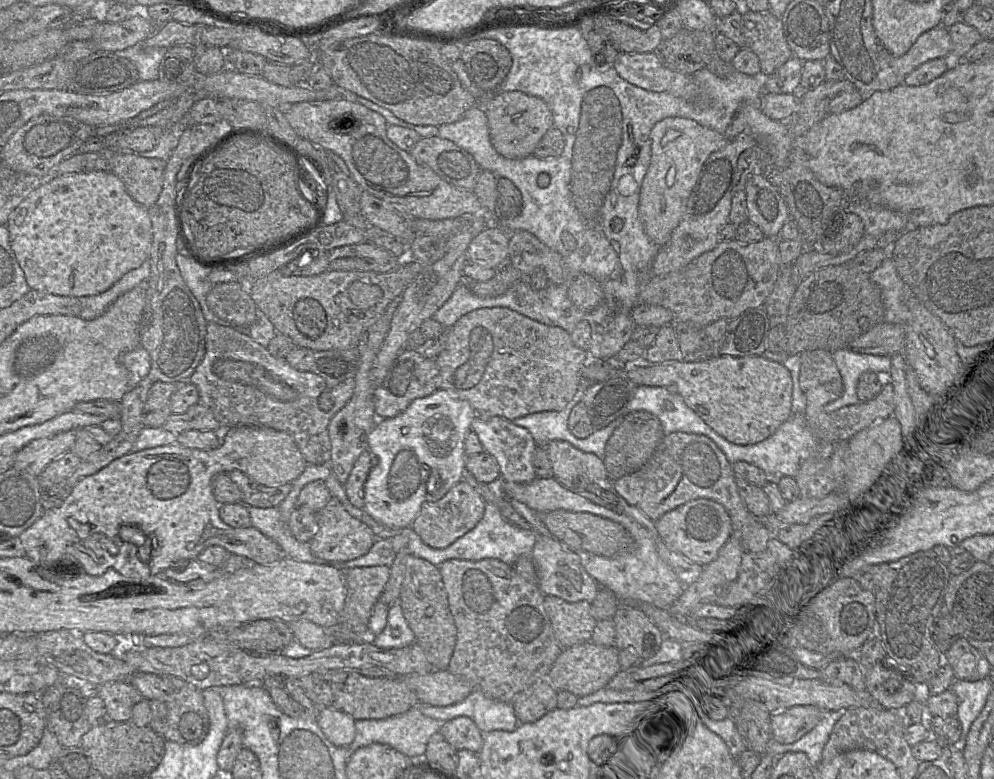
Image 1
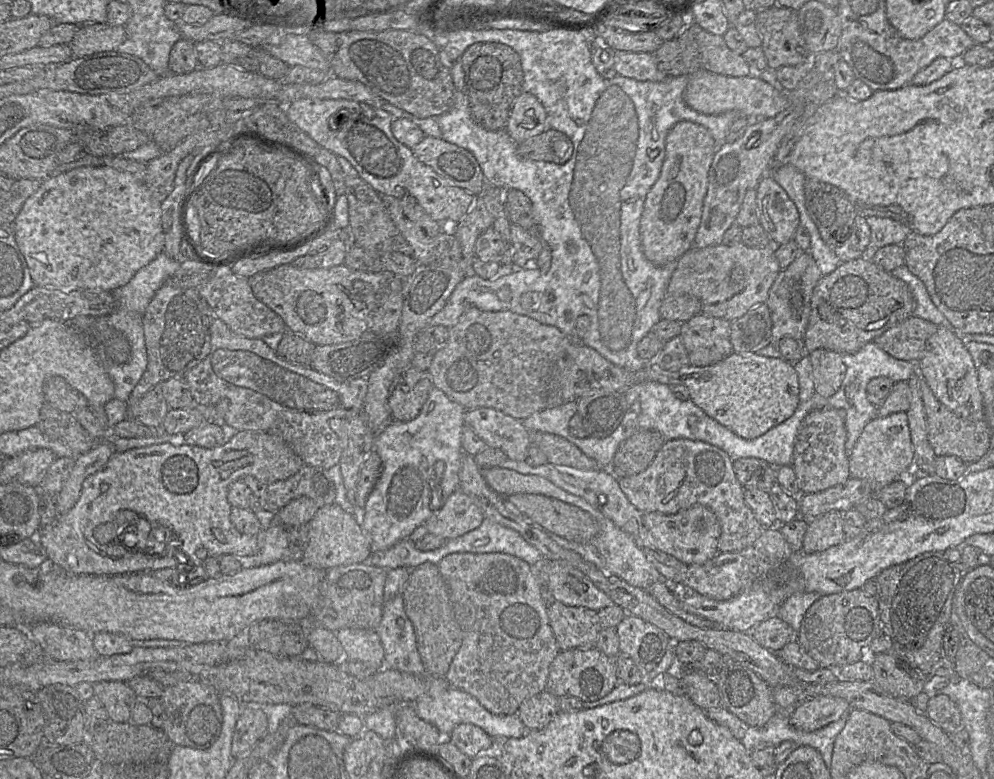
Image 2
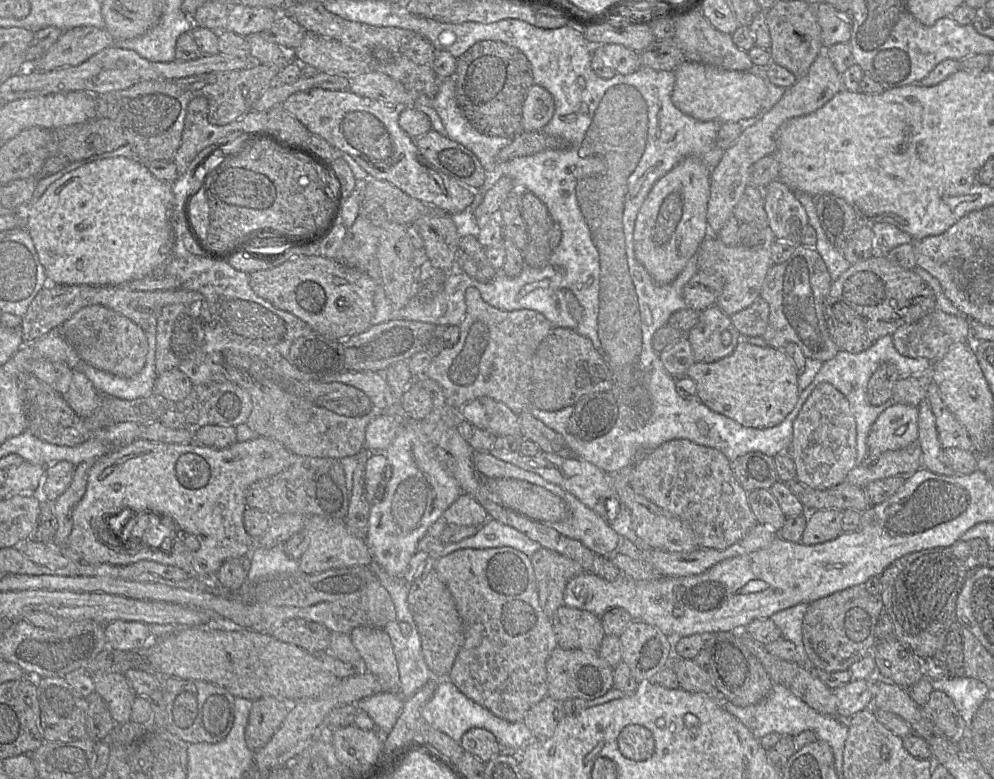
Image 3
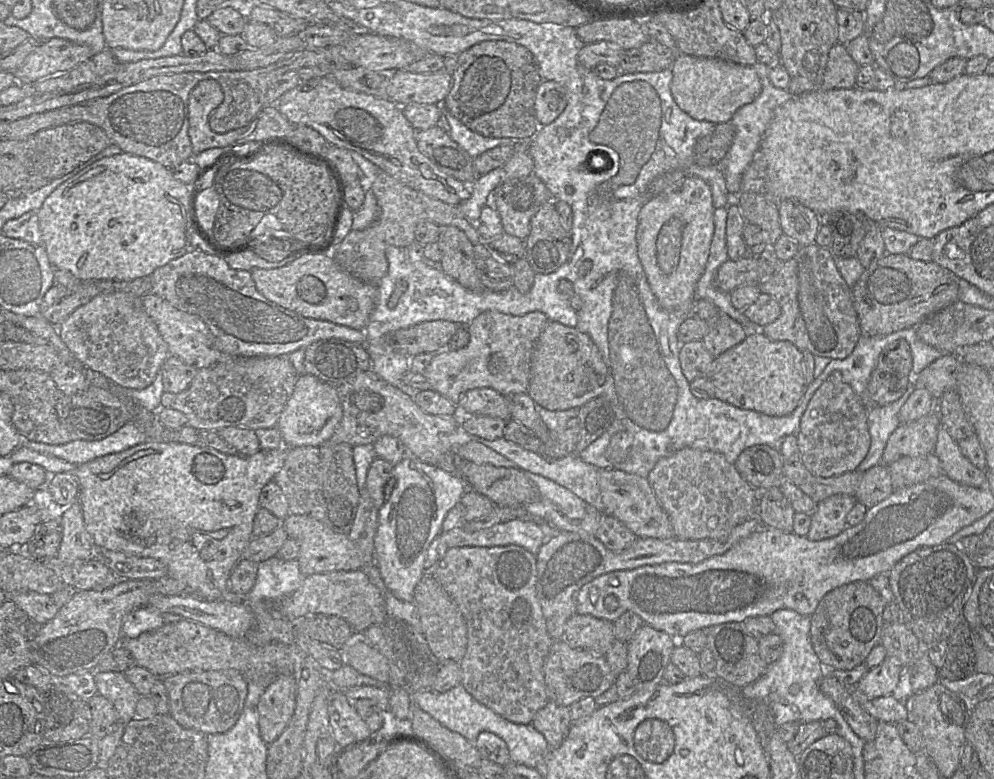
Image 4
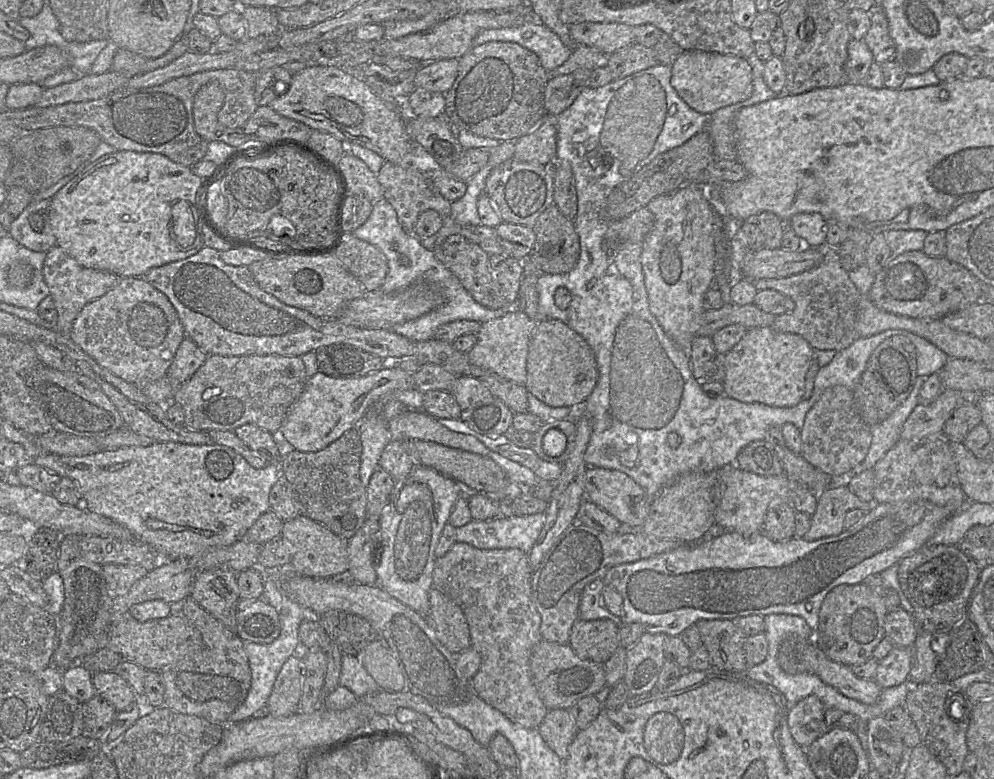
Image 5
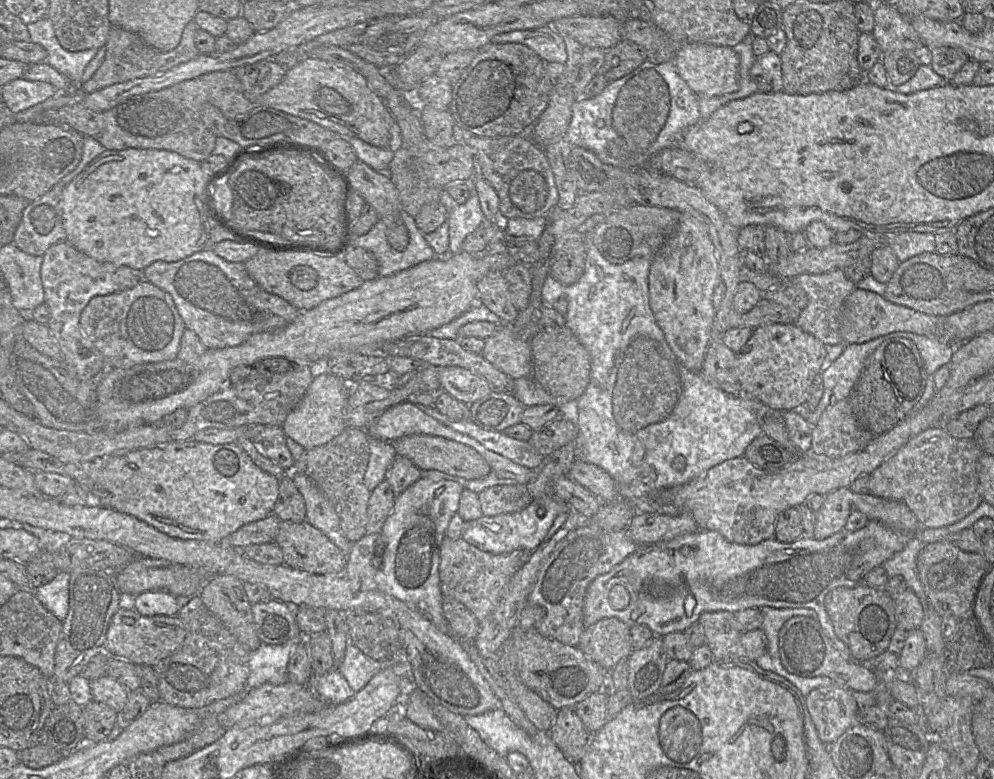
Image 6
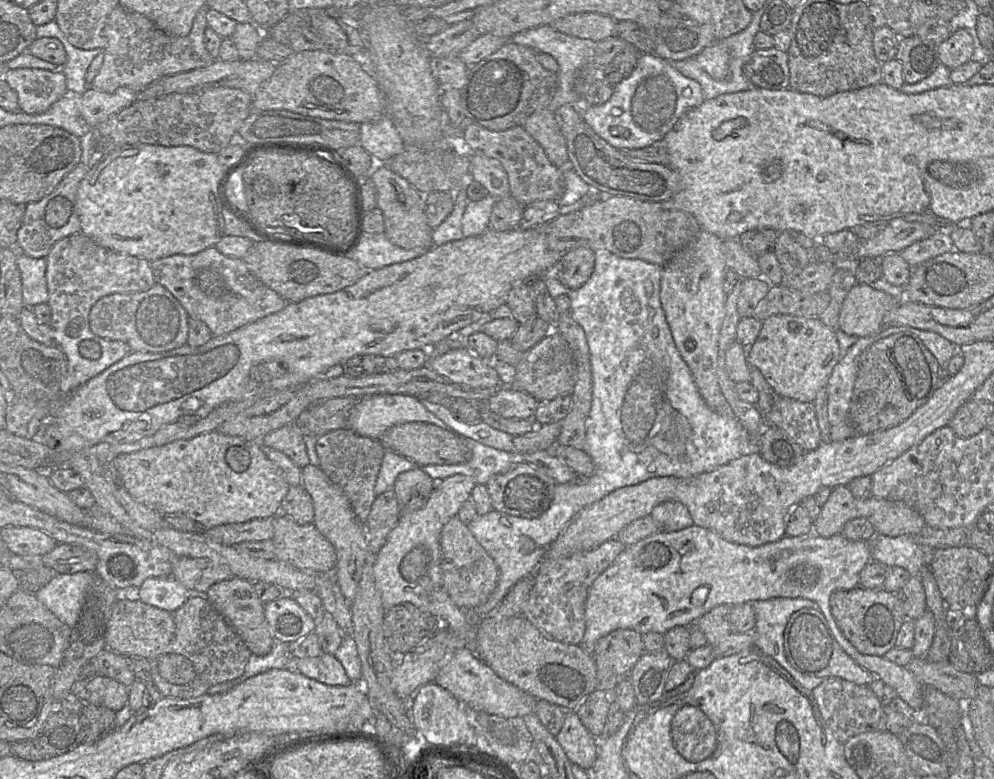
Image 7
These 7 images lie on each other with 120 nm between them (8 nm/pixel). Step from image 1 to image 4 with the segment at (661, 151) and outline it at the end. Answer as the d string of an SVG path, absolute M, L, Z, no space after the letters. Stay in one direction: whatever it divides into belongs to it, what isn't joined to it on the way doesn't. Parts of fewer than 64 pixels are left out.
M688 176L680 189L663 192L643 204L636 232L638 258L650 288L662 308L670 311L690 310L693 306L695 287L705 271L710 253L714 233L713 211L710 187L696 176Z

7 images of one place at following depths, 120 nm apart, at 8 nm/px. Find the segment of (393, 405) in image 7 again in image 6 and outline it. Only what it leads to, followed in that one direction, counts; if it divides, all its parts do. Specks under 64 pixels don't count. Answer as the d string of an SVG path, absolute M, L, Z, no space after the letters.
M409 400L388 408L366 428L366 432L368 436L389 442L408 435L441 436L465 444L480 454L484 449L477 440L427 415Z

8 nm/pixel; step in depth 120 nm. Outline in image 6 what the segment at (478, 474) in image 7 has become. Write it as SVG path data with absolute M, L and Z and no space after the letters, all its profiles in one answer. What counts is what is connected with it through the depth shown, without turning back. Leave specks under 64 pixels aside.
M481 443L480 446L484 448L483 454L480 455L491 468L490 473L486 477L477 480L465 480L437 470L422 471L422 476L434 481L452 480L462 485L464 489L473 491L477 494L496 485L526 485L533 478L534 470L519 465L512 460L487 449Z

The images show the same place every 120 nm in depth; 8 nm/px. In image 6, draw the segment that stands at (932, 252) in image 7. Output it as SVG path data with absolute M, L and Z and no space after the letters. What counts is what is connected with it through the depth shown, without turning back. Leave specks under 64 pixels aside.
M900 232L887 234L888 246L901 262L925 252L935 252L935 234L922 232Z

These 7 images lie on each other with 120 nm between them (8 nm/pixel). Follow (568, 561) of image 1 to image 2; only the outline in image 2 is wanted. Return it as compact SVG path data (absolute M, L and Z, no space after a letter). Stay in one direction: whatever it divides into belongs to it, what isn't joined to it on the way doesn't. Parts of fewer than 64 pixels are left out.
M546 560L548 590L552 599L566 606L585 607L596 612L613 605L592 581L566 561Z

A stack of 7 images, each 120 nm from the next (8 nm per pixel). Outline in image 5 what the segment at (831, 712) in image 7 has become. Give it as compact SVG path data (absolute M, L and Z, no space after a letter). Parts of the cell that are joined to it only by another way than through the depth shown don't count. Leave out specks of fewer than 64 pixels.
M810 695L791 708L788 726L795 742L803 748L826 734L825 712L827 708L815 695Z

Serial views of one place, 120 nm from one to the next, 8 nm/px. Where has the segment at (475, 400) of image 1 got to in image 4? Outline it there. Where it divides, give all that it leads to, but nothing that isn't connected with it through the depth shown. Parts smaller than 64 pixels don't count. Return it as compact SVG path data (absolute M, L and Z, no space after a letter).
M485 311L466 326L470 336L468 345L459 350L445 349L432 355L432 360L424 370L423 375L431 385L431 390L435 390L457 406L465 393L475 388L492 388L505 397L518 393L528 393L533 350L539 335L548 322L548 318L539 311L519 316L498 311Z

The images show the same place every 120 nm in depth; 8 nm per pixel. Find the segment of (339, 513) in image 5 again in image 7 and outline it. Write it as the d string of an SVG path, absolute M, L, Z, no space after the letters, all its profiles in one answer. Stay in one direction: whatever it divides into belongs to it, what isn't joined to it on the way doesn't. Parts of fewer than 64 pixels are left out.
M348 428L332 430L317 438L315 444L319 468L347 496L357 520L365 522L376 498L374 487L385 448L379 440L363 437Z

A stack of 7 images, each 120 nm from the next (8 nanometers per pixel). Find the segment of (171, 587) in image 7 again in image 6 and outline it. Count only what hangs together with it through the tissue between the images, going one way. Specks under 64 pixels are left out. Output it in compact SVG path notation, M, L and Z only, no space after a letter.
M165 590L145 591L134 597L132 608L143 616L176 616L177 598Z

